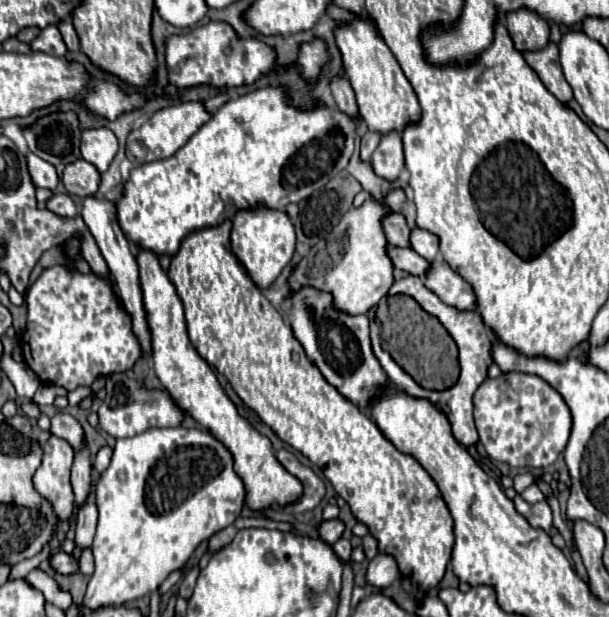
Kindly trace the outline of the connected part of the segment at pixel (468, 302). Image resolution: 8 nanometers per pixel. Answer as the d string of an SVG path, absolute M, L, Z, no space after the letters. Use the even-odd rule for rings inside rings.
M436 259L432 261L430 271L424 277L424 283L428 289L432 289L444 303L452 307L460 307L460 311L470 311L476 309L476 295L460 275L456 275L446 261Z

